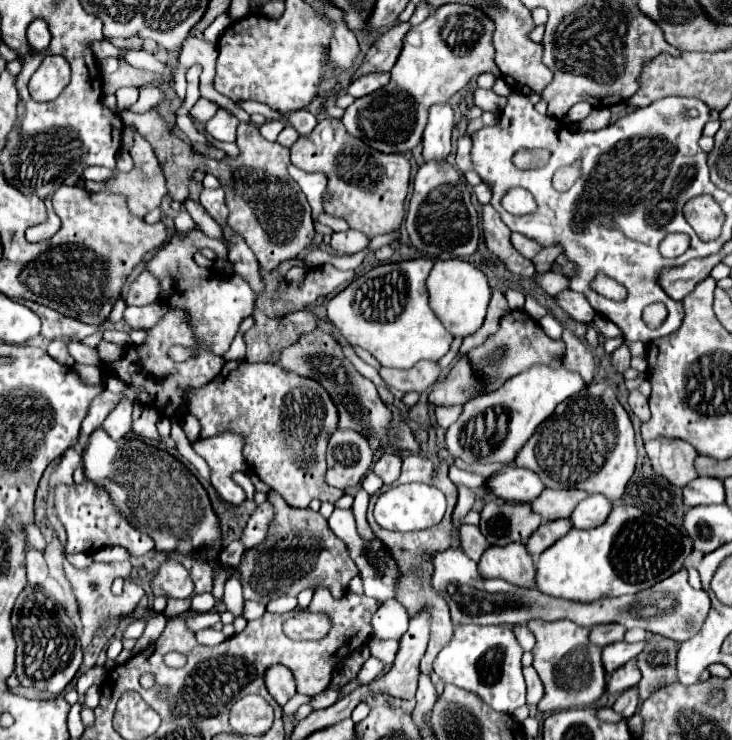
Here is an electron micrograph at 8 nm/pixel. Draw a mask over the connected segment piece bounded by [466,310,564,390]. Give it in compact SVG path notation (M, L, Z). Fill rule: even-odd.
M514 310L500 320L500 330L494 336L490 336L482 346L470 350L466 356L470 358L474 370L484 376L486 390L496 390L508 378L526 372L536 364L548 364L552 358L562 358L564 342L548 338L540 324L532 320L524 310Z

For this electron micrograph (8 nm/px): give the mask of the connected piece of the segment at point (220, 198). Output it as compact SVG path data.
M204 188L202 190L202 206L204 210L222 226L226 228L226 218L228 218L228 208L224 204L224 190L222 188L214 188L214 190L208 190Z

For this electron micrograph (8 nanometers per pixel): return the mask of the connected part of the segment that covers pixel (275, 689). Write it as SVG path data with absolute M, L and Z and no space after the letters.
M274 664L266 670L266 688L270 692L270 696L284 706L294 694L296 694L296 684L294 684L294 676L288 668L284 668L282 664Z

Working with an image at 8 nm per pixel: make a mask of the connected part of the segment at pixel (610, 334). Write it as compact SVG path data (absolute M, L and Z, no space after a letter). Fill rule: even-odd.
M599 314L594 316L592 326L594 328L596 326L596 330L600 332L604 338L616 338L616 336L622 336L622 330L620 330L620 328Z

